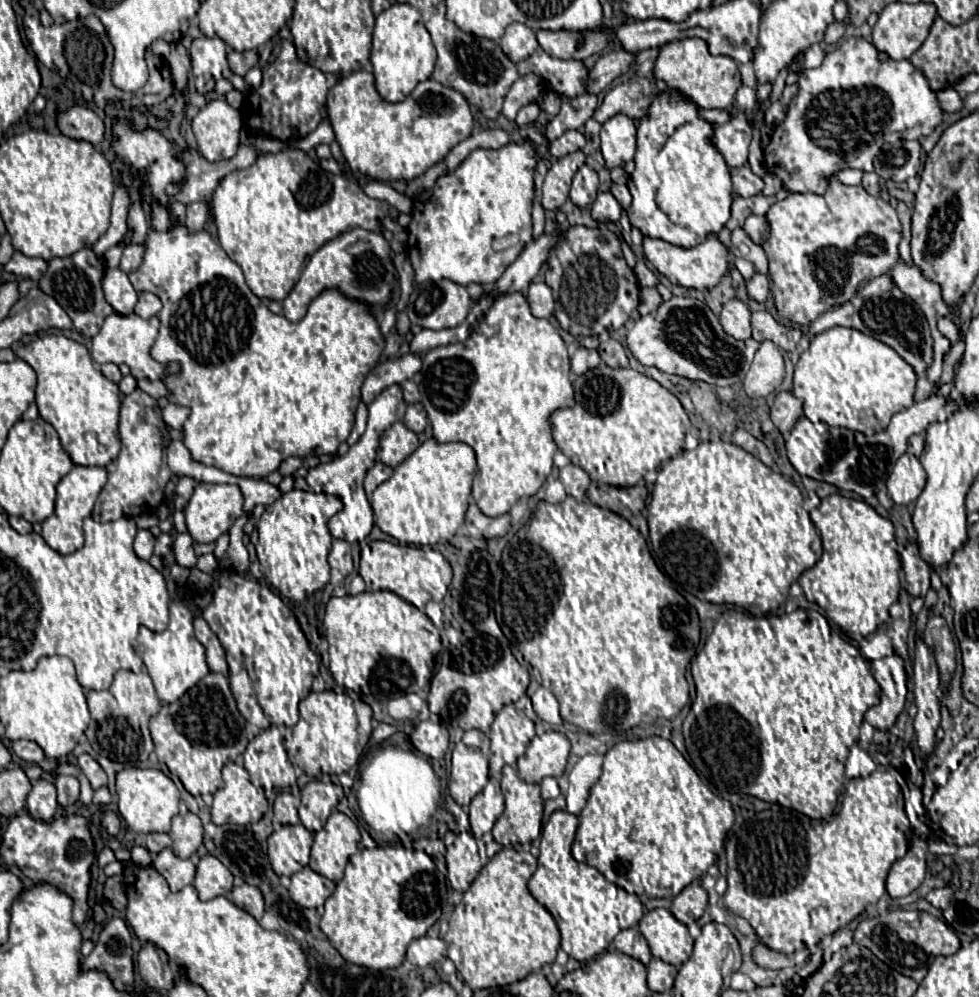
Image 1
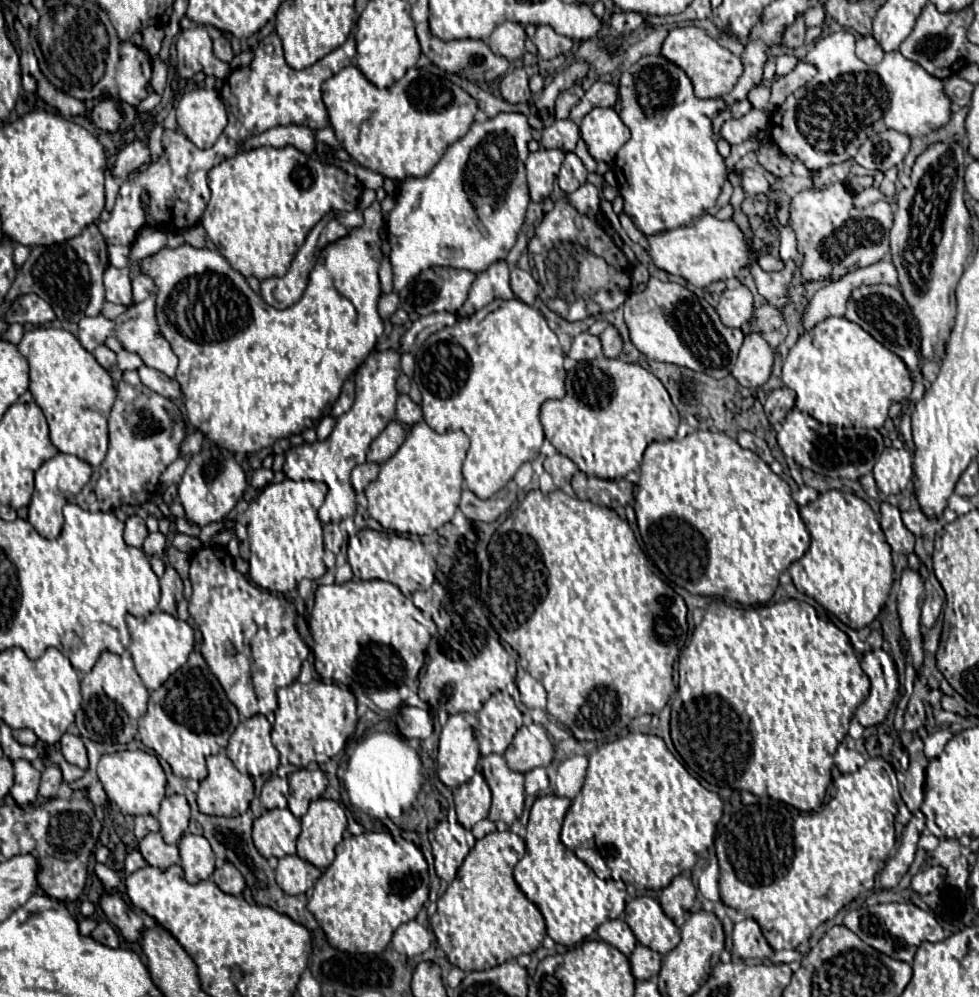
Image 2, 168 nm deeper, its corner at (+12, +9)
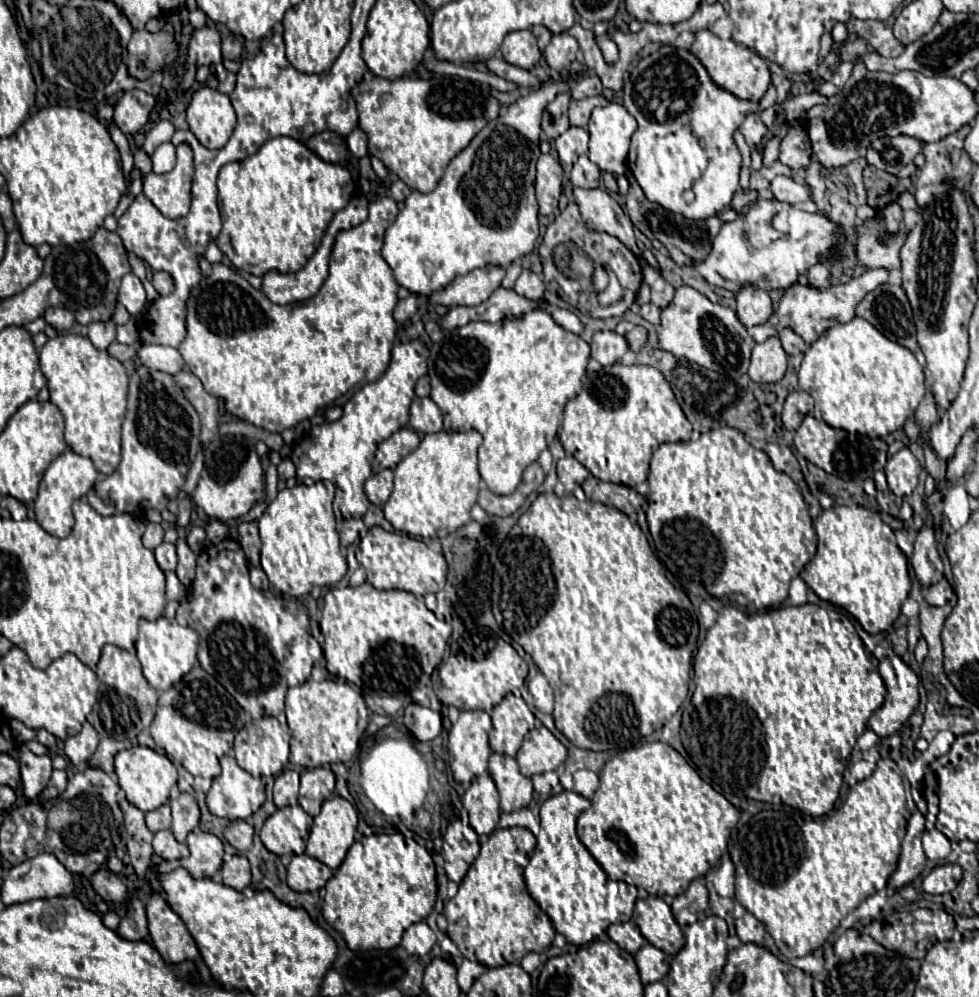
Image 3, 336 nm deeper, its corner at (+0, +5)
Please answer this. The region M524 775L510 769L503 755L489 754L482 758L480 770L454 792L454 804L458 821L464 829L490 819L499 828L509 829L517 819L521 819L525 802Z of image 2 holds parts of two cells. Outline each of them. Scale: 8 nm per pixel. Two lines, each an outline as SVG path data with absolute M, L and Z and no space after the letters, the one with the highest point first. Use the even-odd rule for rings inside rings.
M489 754L482 758L480 765L484 780L491 792L491 807L487 819L493 821L499 828L509 829L517 819L521 819L525 802L524 775L510 769L503 755Z
M481 770L454 792L454 804L458 821L464 829L487 819L491 807L491 792Z

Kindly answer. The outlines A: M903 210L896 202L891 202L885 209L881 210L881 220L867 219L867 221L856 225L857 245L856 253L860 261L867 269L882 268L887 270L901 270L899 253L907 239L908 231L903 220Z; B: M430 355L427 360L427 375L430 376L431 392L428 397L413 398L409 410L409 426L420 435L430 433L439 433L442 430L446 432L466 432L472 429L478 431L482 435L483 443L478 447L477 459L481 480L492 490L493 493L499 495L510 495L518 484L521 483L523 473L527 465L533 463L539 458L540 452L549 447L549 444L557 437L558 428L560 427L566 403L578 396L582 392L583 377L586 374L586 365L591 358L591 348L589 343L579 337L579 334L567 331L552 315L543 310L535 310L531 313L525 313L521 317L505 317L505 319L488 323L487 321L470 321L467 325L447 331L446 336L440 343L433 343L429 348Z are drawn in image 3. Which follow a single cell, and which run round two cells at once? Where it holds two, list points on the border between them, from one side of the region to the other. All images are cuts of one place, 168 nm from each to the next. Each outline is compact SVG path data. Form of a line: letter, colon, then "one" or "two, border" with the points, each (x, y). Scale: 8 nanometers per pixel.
A: one
B: two, border (430, 396), (431, 400), (441, 411), (443, 429)

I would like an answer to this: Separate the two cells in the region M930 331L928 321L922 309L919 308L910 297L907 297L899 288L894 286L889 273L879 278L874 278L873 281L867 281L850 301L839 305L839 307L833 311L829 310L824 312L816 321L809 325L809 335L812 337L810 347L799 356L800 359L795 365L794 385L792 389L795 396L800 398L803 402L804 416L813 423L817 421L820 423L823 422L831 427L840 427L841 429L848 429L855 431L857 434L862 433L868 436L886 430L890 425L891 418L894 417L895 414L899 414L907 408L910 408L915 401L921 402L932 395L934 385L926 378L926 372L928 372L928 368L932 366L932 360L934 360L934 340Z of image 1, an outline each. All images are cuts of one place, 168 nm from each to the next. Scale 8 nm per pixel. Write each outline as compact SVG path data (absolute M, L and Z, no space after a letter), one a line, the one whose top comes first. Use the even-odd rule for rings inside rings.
M889 273L874 278L873 281L867 281L850 301L839 305L833 311L829 310L821 314L816 321L809 325L809 335L817 336L833 326L860 330L862 334L877 338L880 342L890 346L894 352L898 353L898 356L901 356L907 364L914 368L914 372L917 374L914 401L921 402L932 395L934 385L926 378L926 372L934 360L934 340L930 334L928 321L922 309L894 286Z
M833 326L812 337L810 347L803 352L794 369L792 392L803 402L804 416L810 422L823 422L831 427L840 427L868 436L882 432L890 425L895 414L903 412L914 404L917 374L914 368L898 356L890 346L862 334L860 330Z

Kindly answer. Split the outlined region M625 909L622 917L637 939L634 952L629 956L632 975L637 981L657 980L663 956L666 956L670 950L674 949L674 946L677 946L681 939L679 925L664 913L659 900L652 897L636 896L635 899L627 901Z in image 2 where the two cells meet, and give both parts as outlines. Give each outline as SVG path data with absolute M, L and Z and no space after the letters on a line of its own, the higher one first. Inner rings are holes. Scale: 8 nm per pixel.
M639 897L628 900L623 918L630 926L637 944L666 956L681 939L678 923L670 919L659 900L652 897Z
M636 944L634 952L629 956L632 975L637 981L657 980L661 969L663 955L644 947L644 945Z

